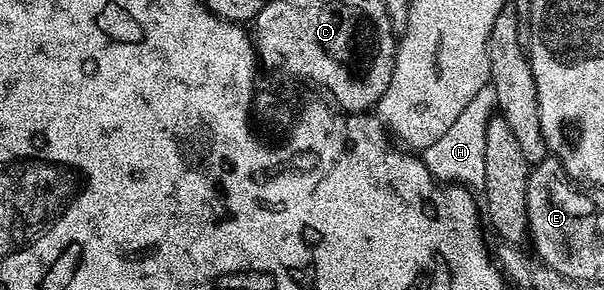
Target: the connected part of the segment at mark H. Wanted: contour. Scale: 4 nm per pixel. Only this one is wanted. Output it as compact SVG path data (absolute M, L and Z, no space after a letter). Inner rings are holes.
M485 85L476 91L475 98L467 104L460 116L448 127L444 135L436 139L431 147L422 151L425 165L435 178L442 183L465 185L472 191L483 190L485 180L485 132L491 117L497 110L496 89Z

